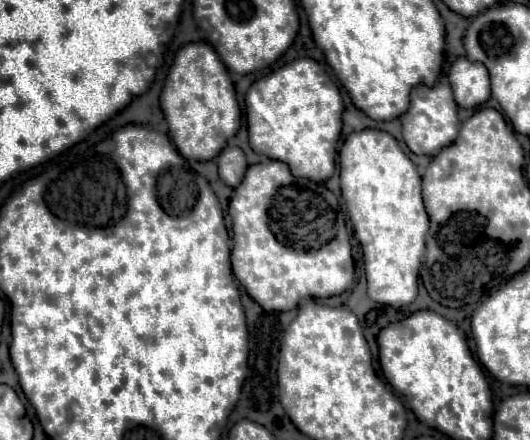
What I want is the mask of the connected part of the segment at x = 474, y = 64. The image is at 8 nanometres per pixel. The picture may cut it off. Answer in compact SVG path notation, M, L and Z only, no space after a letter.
M458 57L448 71L448 79L460 107L478 107L490 99L488 69L478 61Z

